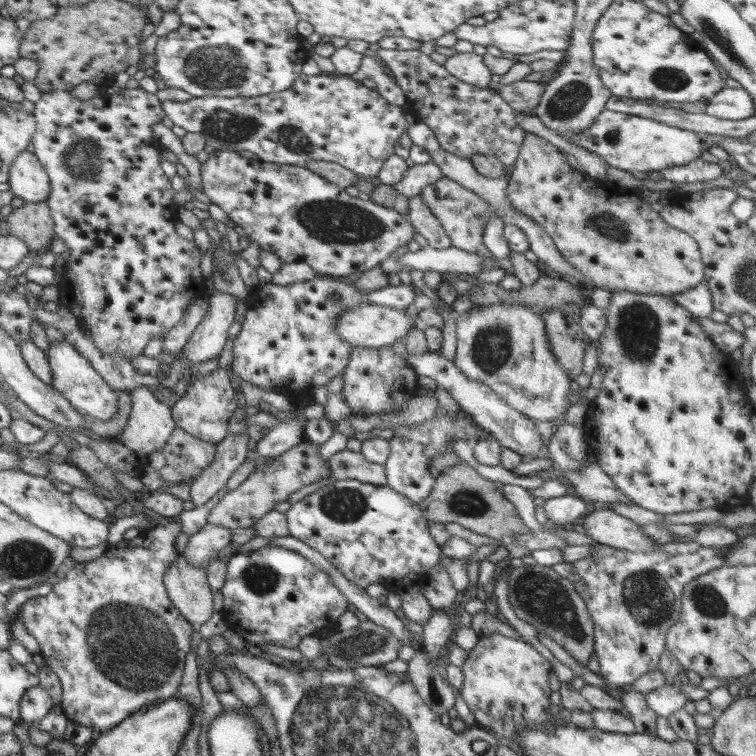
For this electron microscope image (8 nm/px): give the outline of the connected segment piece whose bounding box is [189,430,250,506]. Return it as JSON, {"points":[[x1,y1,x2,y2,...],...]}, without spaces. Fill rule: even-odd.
{"points":[[244,430,236,434,230,432,217,444,210,467,189,484,194,505,206,504,210,498,224,490,228,479,246,460,248,440,248,431]]}

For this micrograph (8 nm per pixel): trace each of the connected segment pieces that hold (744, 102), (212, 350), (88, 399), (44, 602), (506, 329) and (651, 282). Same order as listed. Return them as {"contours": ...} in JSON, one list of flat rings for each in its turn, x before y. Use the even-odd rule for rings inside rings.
{"contours":[[[744,87,718,90,706,106,706,114,723,120,742,120,755,116,754,99]],[[222,292,209,295,208,308,202,322,184,345,184,360,192,366,219,358,226,346,228,329,234,322,237,299]],[[60,340,50,342,48,351,45,352,47,362,50,364,52,372,52,386,58,390,74,408,78,411,87,412,101,421,109,421,116,417,118,412,118,395,119,392,112,390,102,375,90,364,83,354,74,349,68,341]],[[179,516,172,522,166,522,165,526,146,529,140,532,134,540,120,540,118,544,109,546,99,558,84,563,76,563,69,569,65,578,62,578,53,585,52,591,37,598,32,598,23,604,21,613,22,622,29,634,37,640,40,646,40,655,44,658,45,665,58,676,60,686,62,686,62,701,58,706,62,708,66,718,69,721,82,724,97,733,105,733,107,730,114,728,119,722,122,722,132,713,146,708,146,705,153,704,154,701,163,701,177,694,178,687,182,682,184,674,184,665,186,655,192,650,191,640,194,626,182,617,182,614,170,603,168,592,164,586,164,574,178,560,179,552,176,550,176,542,181,536,181,523]],[[508,304,473,306,456,317,456,334,457,346,453,362,464,376,488,385,506,404,525,414,531,421,552,421,554,430,566,422,564,414,570,406,570,378,550,350,546,326,538,313,528,310,526,306]],[[527,131,520,145,518,158,509,171,506,196,510,199,512,207,542,226,552,237,565,262,588,278,592,285,607,291,674,296,694,288,704,280,701,252,694,239,682,230,666,224,656,212,646,212,646,216,642,218,640,210,648,210,649,205,642,198,642,192,640,196,638,192,634,196,634,210,630,202,622,206,616,198,610,196,610,192,600,181,586,178,584,173,572,168,566,155,557,146]]]}

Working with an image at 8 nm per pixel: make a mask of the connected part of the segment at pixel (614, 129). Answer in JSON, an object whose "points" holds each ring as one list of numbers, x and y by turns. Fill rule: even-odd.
{"points":[[604,109,586,133,570,142,602,156,608,166,628,172,629,170,658,171,672,166,684,166,700,158,700,154,704,151,701,135,696,132,681,130,650,118,614,112,610,109]]}

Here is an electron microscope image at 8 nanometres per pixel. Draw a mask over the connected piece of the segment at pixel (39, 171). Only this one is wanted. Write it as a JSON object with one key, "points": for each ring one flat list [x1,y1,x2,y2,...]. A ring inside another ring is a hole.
{"points":[[24,149,10,165,8,184,26,203,46,201,51,191,49,176,34,153]]}

